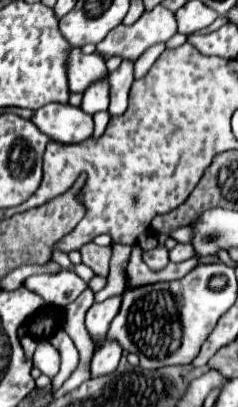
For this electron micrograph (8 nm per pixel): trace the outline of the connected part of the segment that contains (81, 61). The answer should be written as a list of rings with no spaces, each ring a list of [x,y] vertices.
[[[79,48],[71,50],[69,56],[69,90],[83,94],[91,82],[107,76],[105,60],[97,54],[83,54]]]

